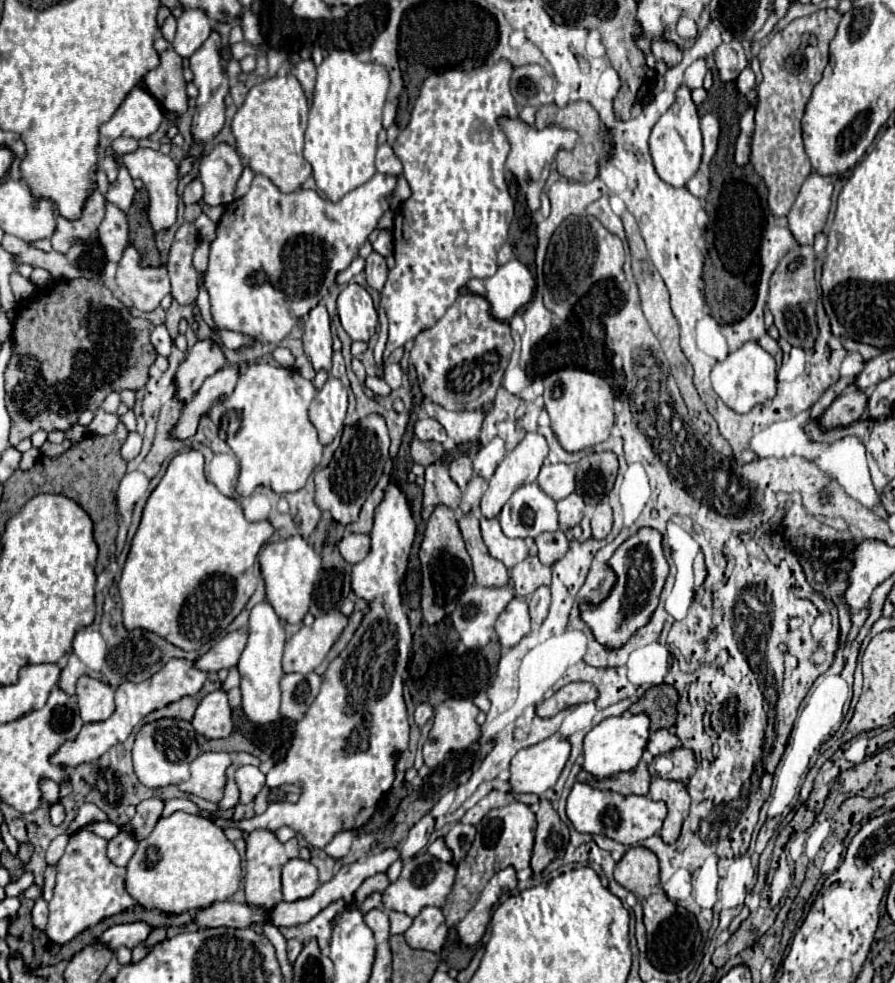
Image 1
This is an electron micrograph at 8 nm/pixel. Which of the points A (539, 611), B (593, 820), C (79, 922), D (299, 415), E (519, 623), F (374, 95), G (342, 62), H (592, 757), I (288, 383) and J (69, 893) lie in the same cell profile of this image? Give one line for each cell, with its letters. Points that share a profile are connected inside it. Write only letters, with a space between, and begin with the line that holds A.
A
B
C J
D I
E
F G
H

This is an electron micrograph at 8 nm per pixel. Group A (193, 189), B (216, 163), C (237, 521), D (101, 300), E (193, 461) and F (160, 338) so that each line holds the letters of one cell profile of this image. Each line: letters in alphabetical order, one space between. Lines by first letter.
A
B
C E
D
F

